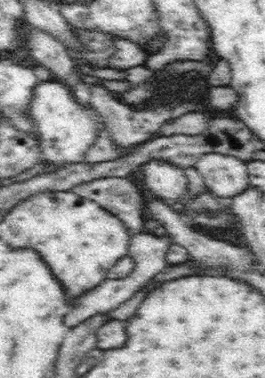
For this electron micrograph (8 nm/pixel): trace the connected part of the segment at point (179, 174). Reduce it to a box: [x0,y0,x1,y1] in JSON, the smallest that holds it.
[141,157,189,203]

